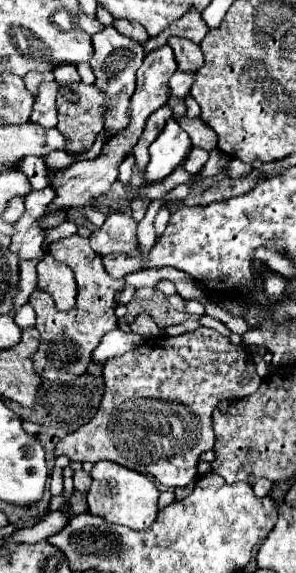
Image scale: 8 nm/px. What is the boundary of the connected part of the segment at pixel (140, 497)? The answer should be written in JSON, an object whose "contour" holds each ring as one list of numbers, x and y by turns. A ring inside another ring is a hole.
{"contour":[[101,460,101,462,93,464,91,478,93,478,93,484,91,484,91,490,87,494,91,514,97,514,113,524,129,526,133,530,143,530,155,522,159,490,147,476,143,476,135,470,123,468,115,462]]}

